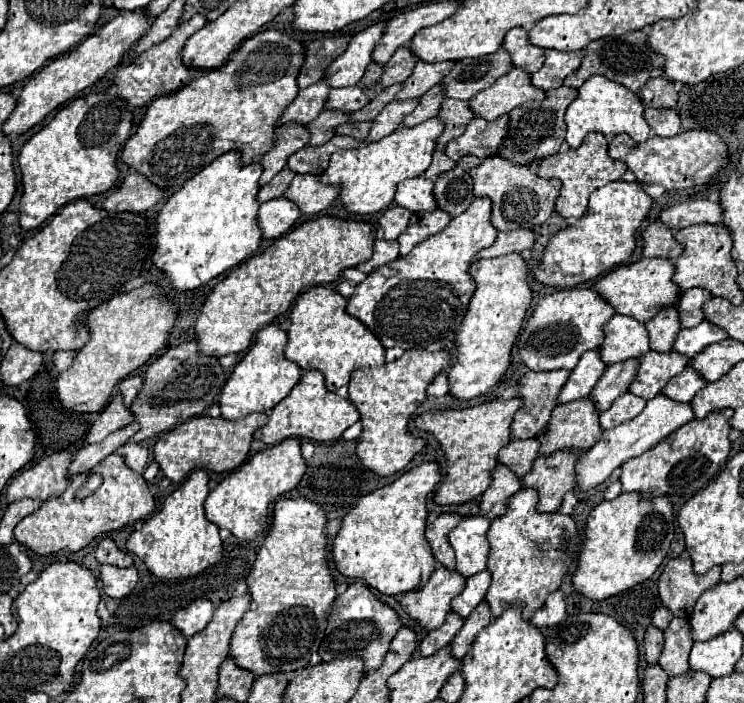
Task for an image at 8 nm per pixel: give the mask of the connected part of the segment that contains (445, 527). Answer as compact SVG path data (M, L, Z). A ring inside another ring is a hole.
M444 512L438 518L434 518L428 528L426 528L426 538L432 544L432 552L436 556L436 560L440 564L444 564L446 568L454 568L454 558L452 558L452 550L450 550L450 542L448 542L448 532L462 520L464 516L454 514L454 512Z

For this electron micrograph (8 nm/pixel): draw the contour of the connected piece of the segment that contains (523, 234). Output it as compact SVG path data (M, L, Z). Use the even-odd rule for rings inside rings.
M518 228L512 232L498 232L498 240L490 248L484 248L478 254L478 258L496 258L510 252L524 252L524 250L530 250L534 242L536 242L534 230Z

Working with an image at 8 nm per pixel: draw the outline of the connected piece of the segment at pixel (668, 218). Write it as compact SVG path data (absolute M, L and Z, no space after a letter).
M708 198L686 200L664 210L660 214L660 220L674 230L692 226L692 224L702 224L702 222L718 224L722 220L722 206L718 206L718 200L708 200Z

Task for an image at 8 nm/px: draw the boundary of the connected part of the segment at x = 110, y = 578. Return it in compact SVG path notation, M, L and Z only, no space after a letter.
M102 564L100 580L102 580L102 588L108 596L124 598L134 590L134 586L138 582L138 570L134 566L118 568L118 566L110 566L110 564Z

